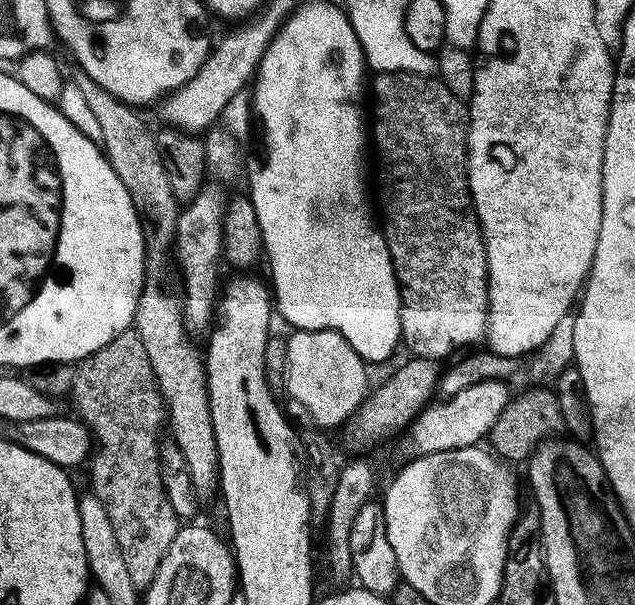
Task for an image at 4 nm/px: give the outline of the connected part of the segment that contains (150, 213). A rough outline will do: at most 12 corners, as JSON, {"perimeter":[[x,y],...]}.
{"perimeter":[[73,81],[145,224],[133,329],[196,494],[219,485],[205,359],[169,248],[181,203],[152,128]]}

